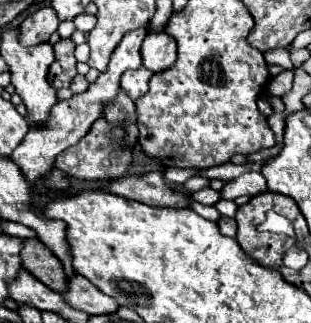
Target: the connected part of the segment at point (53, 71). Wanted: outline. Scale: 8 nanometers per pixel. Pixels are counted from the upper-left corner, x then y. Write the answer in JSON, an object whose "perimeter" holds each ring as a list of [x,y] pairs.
{"perimeter":[[[61,38],[55,46],[55,62],[49,68],[47,80],[49,84],[53,84],[55,90],[59,88],[69,88],[73,76],[77,74],[77,60],[75,60],[75,44],[69,38]]]}

